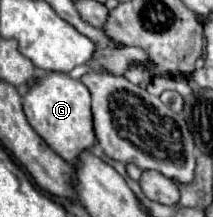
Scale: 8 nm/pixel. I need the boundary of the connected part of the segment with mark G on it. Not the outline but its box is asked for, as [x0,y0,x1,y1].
[22,72,96,164]

